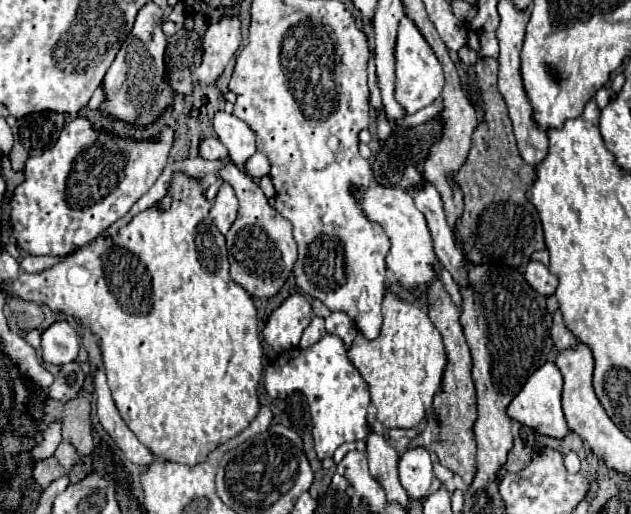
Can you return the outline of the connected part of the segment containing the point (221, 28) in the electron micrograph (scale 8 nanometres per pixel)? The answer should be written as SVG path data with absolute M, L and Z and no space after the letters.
M222 19L210 25L202 37L202 63L192 73L194 85L214 85L238 51L240 41L240 19Z

